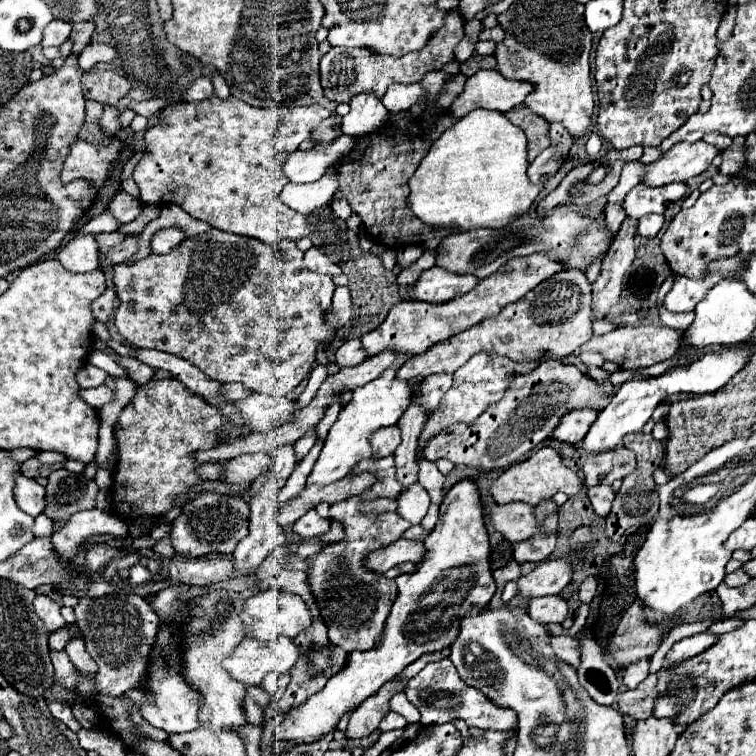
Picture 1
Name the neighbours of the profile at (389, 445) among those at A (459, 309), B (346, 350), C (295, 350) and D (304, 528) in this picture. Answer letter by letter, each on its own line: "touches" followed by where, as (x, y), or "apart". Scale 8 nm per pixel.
A: apart
B: apart
C: apart
D: apart

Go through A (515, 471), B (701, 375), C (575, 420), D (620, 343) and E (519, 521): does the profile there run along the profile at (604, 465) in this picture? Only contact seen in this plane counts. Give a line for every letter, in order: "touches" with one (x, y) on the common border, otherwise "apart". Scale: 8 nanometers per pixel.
A: touches (582, 481)
B: touches (604, 450)
C: apart
D: apart
E: apart

